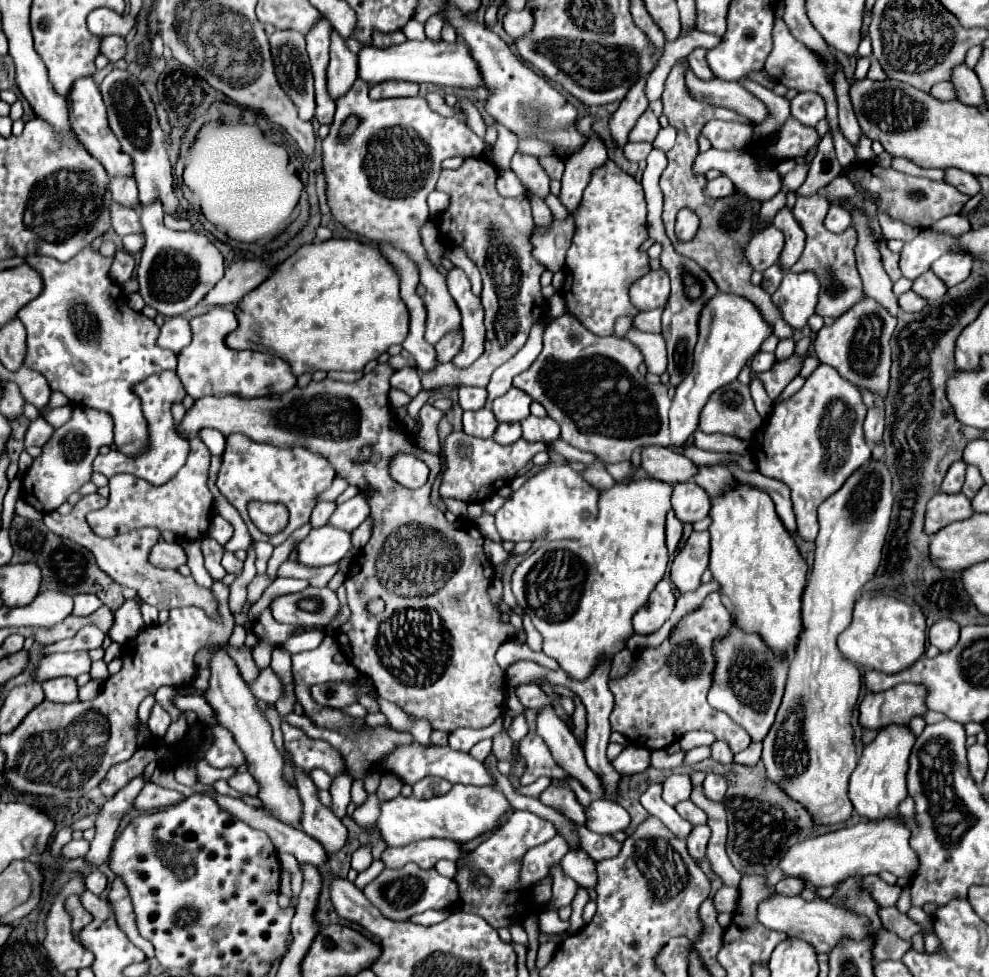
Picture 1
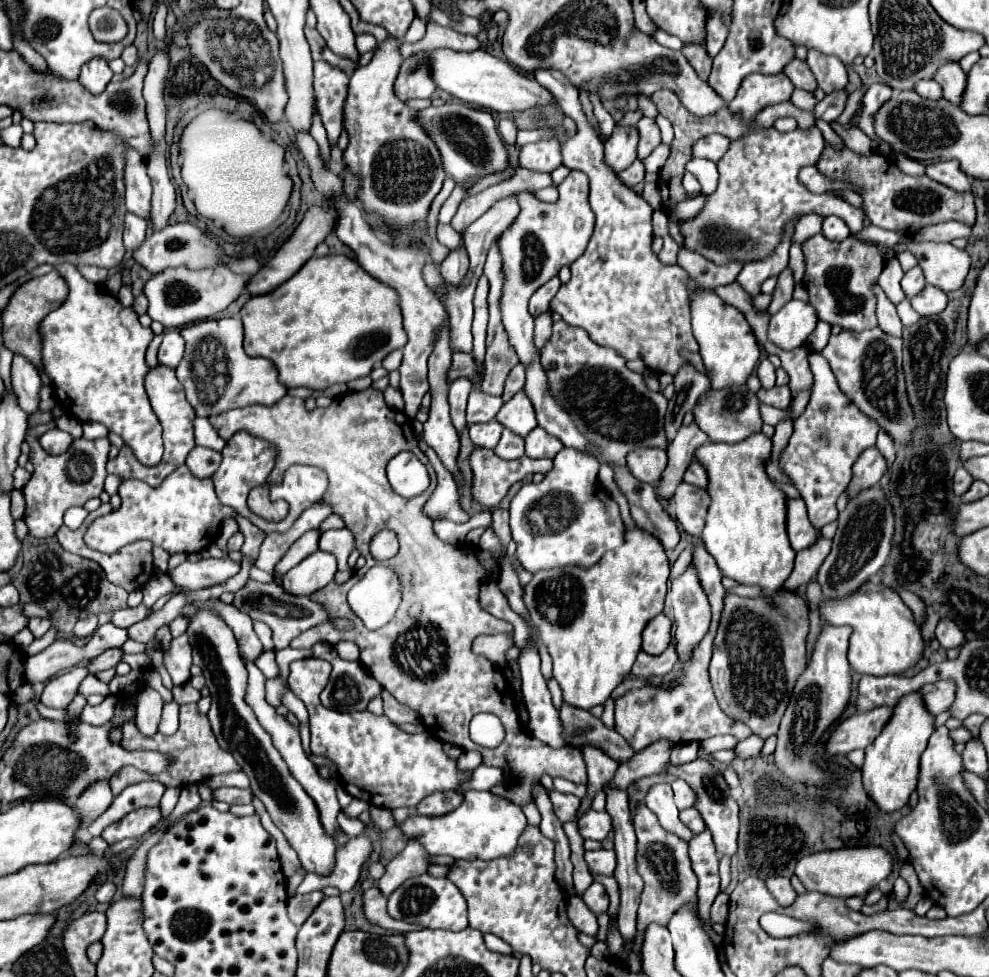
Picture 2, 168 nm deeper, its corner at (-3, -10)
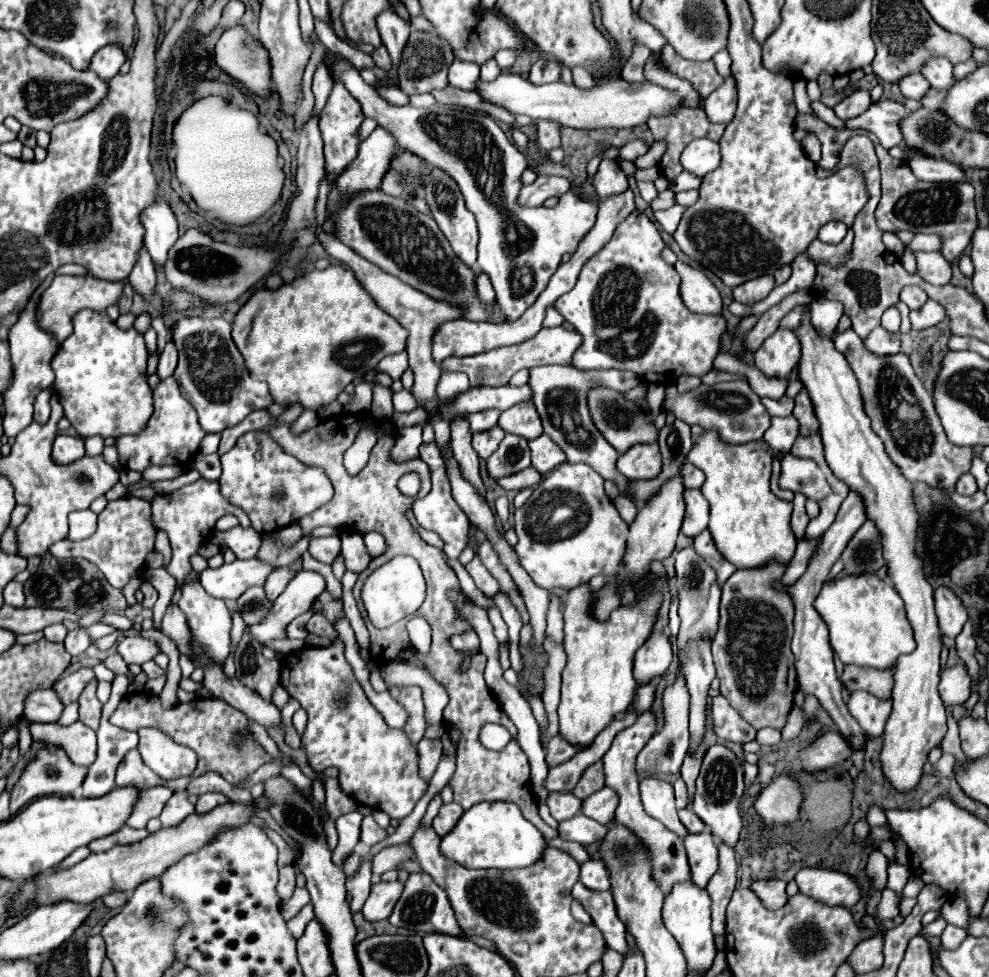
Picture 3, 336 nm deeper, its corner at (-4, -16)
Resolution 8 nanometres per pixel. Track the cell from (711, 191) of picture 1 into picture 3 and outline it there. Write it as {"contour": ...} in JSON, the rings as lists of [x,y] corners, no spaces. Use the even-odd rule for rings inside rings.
{"contour":[[[671,206],[671,208],[667,208],[667,210],[655,212],[655,218],[659,220],[659,224],[663,226],[665,232],[673,234],[673,232],[677,230],[677,226],[679,226],[679,220],[681,220],[683,212],[685,212],[683,206]]]}

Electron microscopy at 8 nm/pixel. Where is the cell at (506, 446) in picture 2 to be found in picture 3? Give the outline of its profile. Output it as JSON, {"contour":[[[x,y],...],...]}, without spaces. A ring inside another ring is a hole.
{"contour":[[[507,434],[501,440],[497,452],[493,452],[491,458],[487,460],[487,470],[493,480],[521,472],[529,466],[531,466],[531,458],[529,458],[527,440],[517,434]]]}

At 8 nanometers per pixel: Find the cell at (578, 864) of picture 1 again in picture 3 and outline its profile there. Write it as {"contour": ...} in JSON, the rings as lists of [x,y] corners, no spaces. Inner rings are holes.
{"contour":[[[577,882],[573,886],[573,898],[585,906],[589,916],[597,924],[597,928],[603,932],[609,948],[617,950],[623,956],[631,952],[627,938],[625,938],[625,926],[615,912],[613,896],[609,890],[607,892],[593,892],[593,890],[585,888],[581,882]]]}

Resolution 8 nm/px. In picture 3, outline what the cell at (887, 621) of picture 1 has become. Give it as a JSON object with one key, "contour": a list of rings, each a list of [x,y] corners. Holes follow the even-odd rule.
{"contour":[[[877,574],[841,576],[825,582],[815,600],[815,610],[831,634],[831,646],[843,664],[889,668],[901,654],[909,654],[915,648],[913,628],[905,616],[905,604],[897,590],[877,578]]]}

